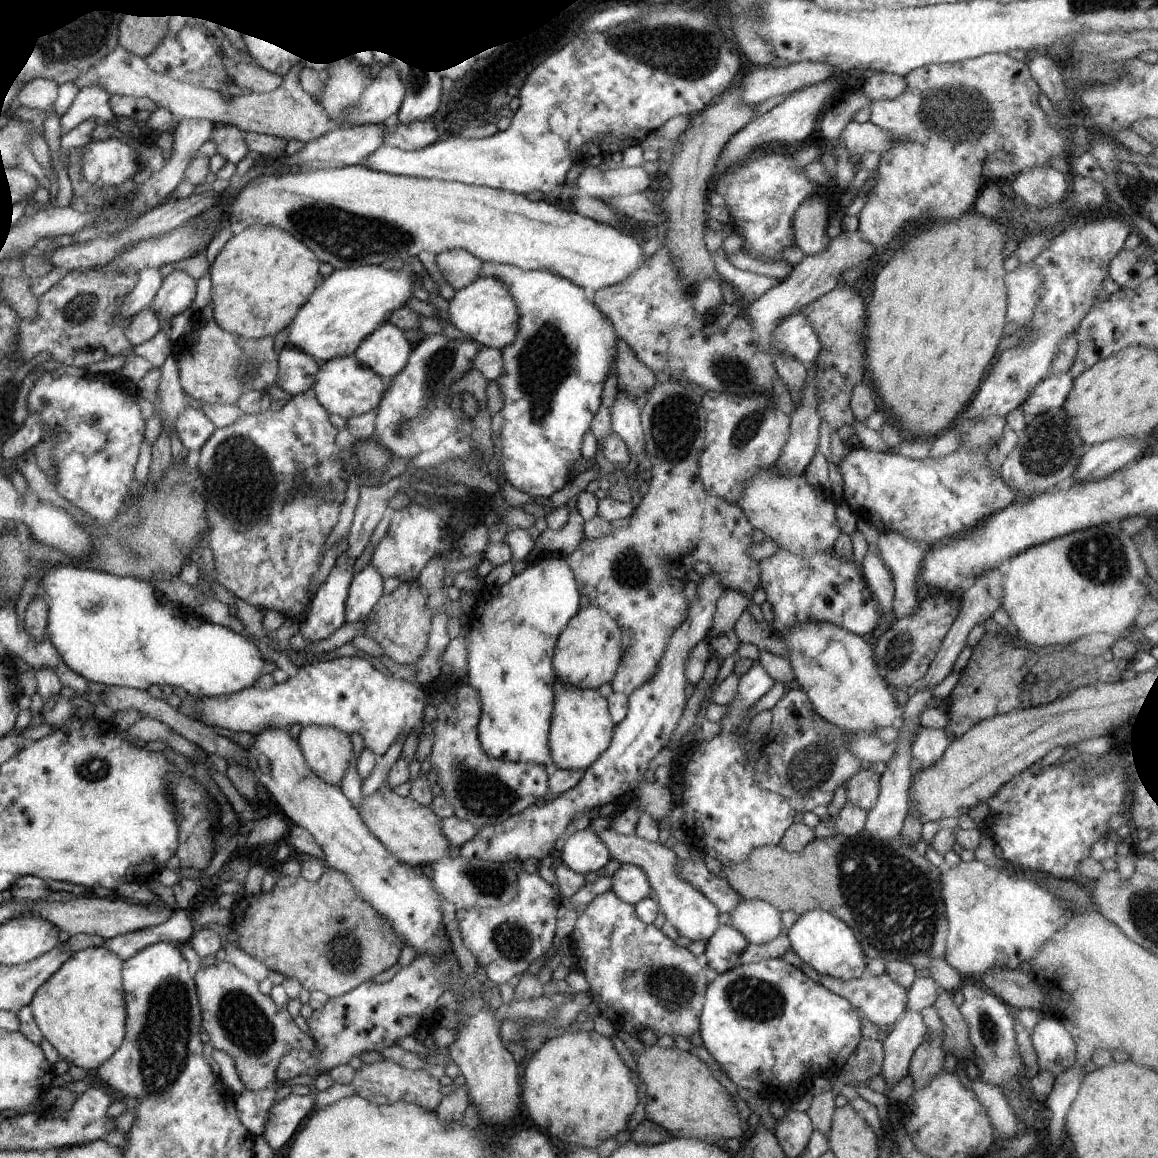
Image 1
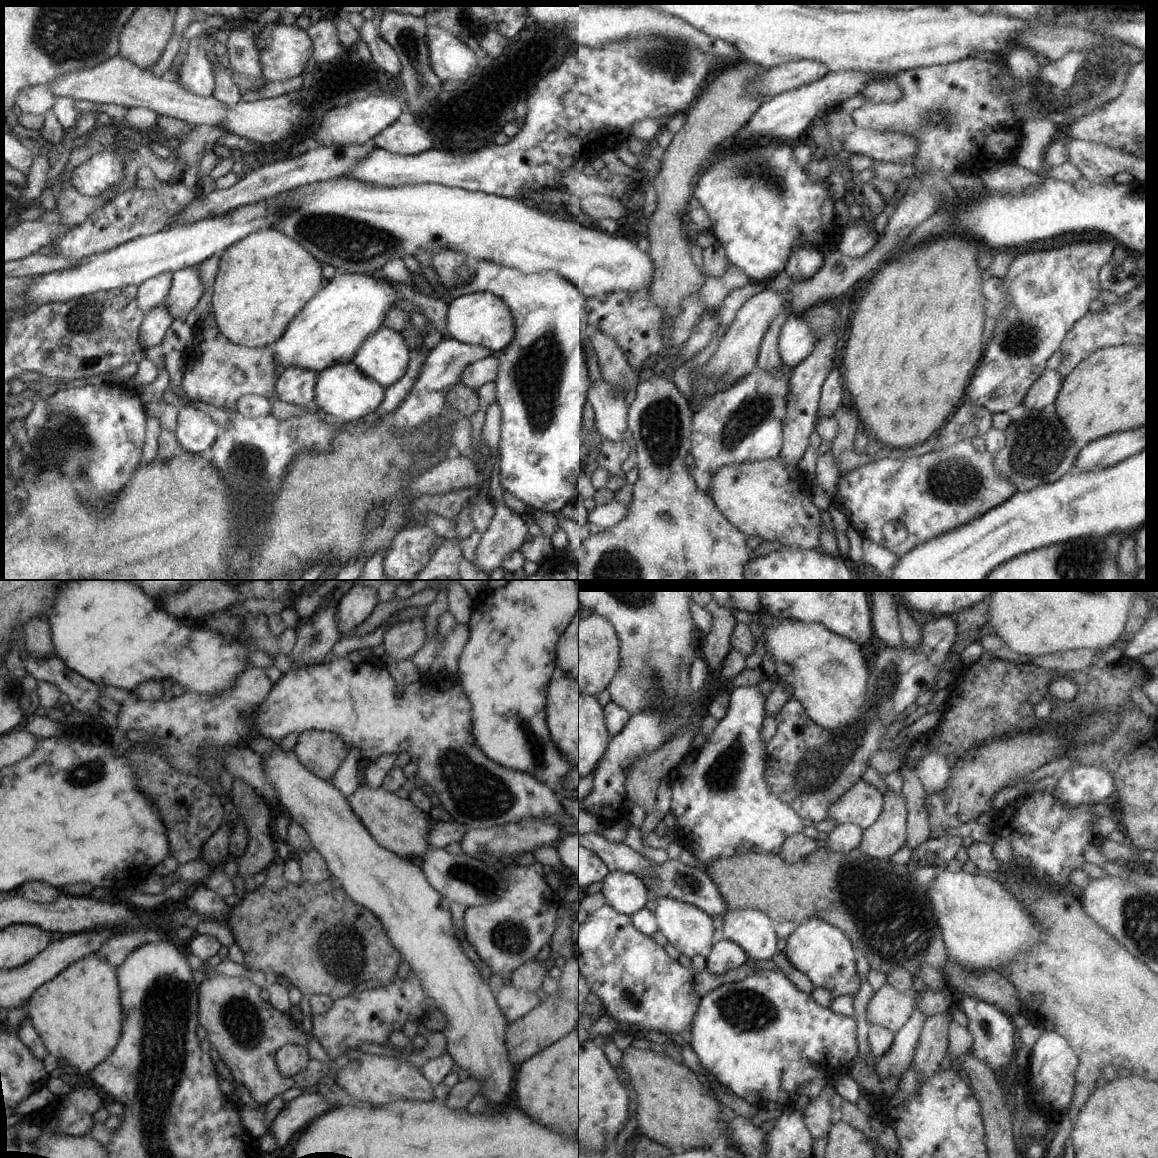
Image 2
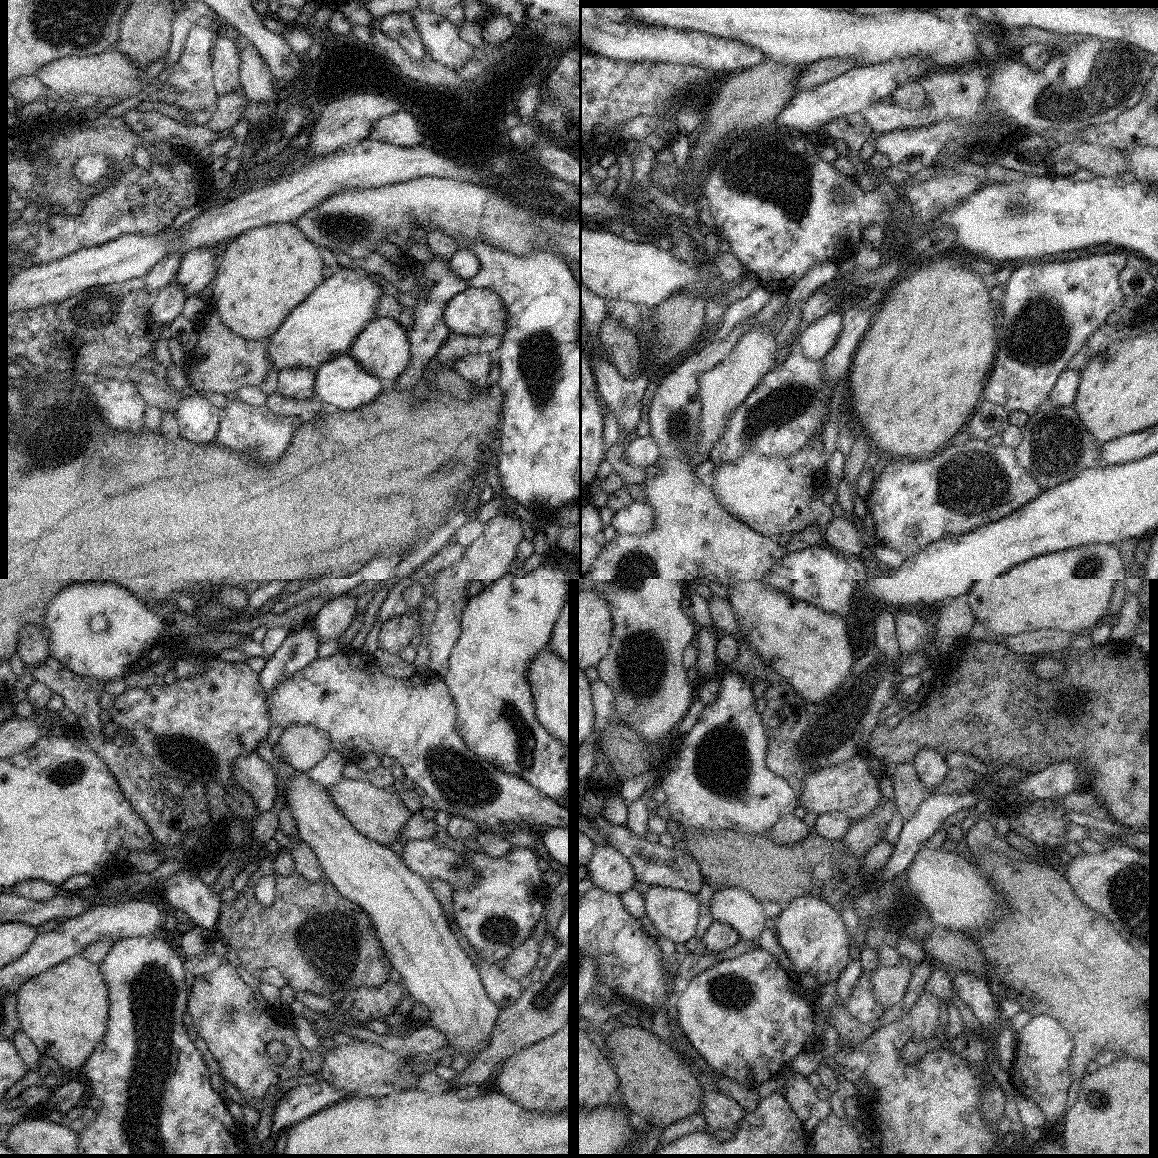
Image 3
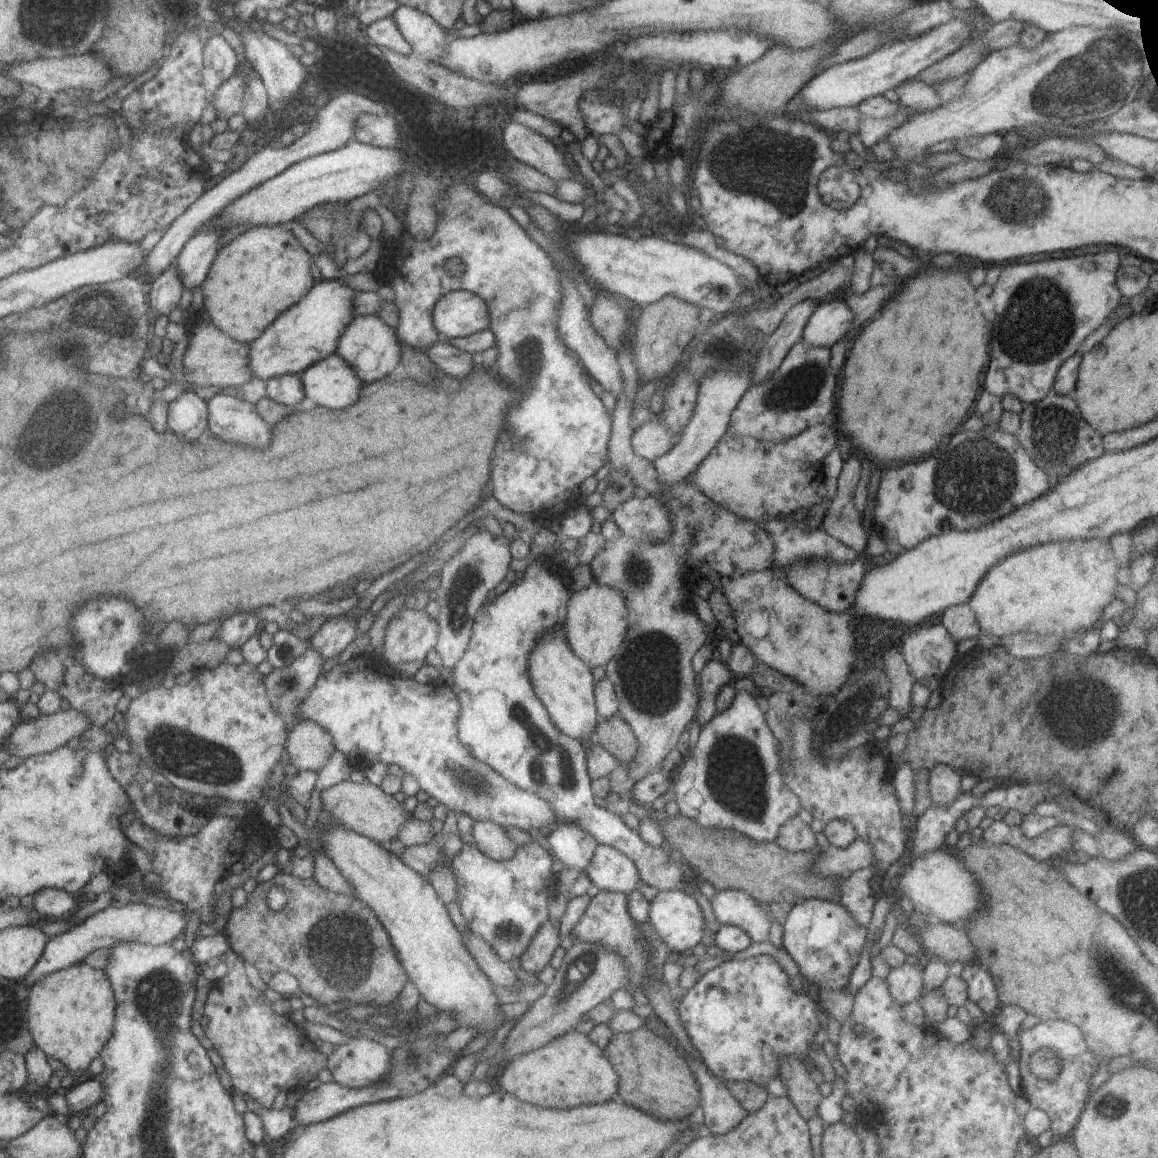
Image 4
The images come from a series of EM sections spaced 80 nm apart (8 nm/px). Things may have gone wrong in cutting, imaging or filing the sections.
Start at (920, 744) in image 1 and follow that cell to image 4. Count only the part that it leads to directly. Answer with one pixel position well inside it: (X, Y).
(945, 783)

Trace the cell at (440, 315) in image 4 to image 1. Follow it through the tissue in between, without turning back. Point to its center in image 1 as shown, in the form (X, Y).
(487, 311)

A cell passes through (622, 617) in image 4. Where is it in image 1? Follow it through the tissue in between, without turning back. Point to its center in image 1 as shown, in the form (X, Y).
(590, 650)

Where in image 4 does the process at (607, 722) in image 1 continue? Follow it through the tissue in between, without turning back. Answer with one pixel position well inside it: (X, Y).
(564, 682)

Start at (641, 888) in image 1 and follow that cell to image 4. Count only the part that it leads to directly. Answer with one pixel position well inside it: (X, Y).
(612, 871)

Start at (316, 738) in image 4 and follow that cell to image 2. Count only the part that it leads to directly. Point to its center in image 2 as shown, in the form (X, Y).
(321, 752)

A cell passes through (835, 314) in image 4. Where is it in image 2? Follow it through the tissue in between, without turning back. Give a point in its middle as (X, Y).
(796, 342)

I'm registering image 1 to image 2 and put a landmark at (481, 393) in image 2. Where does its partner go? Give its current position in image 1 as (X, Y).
(477, 386)

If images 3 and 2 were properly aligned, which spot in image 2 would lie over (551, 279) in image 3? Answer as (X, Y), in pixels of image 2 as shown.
(547, 287)

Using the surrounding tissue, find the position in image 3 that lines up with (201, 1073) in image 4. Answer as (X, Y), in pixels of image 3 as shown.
(190, 1068)

